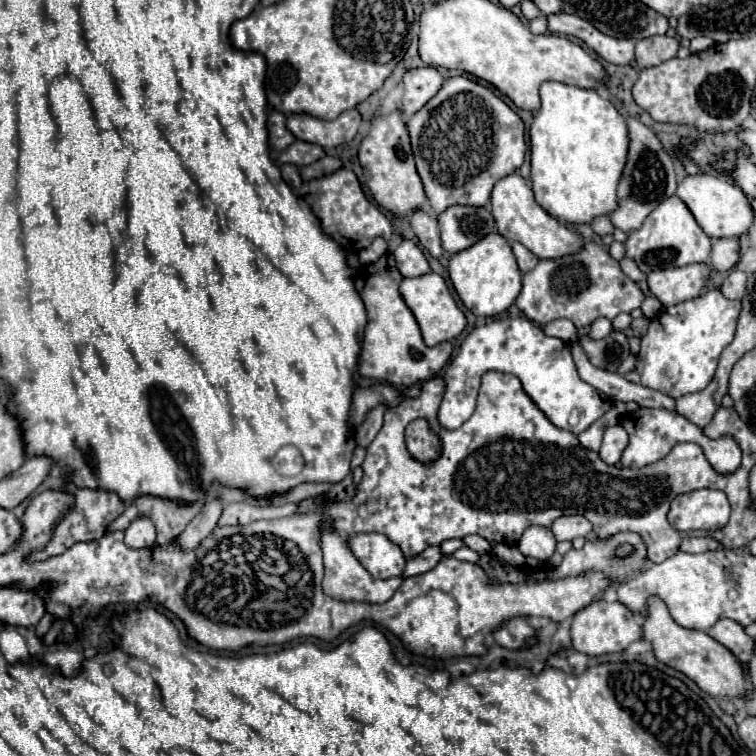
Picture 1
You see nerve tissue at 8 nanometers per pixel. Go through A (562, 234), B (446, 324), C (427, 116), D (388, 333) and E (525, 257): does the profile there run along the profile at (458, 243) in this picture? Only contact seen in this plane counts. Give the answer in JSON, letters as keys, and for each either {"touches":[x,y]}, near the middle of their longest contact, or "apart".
{"A":{"touches":[493,217]},"B":"apart","C":{"touches":[462,204]},"D":"apart","E":"apart"}

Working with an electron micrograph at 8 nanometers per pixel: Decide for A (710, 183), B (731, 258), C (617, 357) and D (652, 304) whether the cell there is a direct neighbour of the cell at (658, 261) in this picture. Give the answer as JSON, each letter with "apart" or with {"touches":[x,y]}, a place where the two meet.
{"A":{"touches":[694,216]},"B":{"touches":[710,251]},"C":"apart","D":"apart"}

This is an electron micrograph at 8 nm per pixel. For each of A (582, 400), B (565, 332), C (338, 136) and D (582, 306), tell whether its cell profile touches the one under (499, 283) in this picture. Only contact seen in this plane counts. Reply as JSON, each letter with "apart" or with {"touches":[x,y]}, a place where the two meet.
{"A":{"touches":[496,316]},"B":"apart","C":"apart","D":{"touches":[520,289]}}

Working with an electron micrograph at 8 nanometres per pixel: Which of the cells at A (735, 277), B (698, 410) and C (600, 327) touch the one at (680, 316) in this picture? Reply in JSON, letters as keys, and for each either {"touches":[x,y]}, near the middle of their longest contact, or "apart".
{"A":{"touches":[725,296]},"B":{"touches":[694,392]},"C":"apart"}

